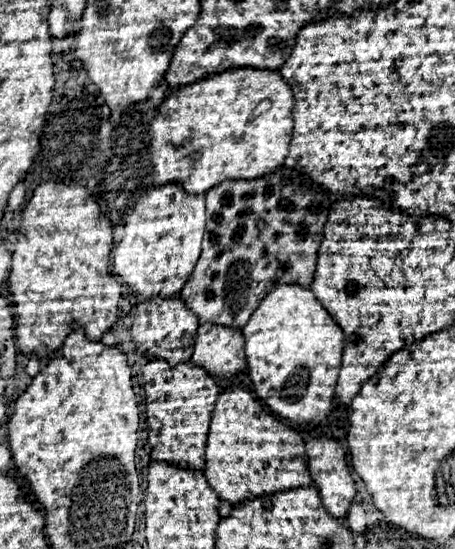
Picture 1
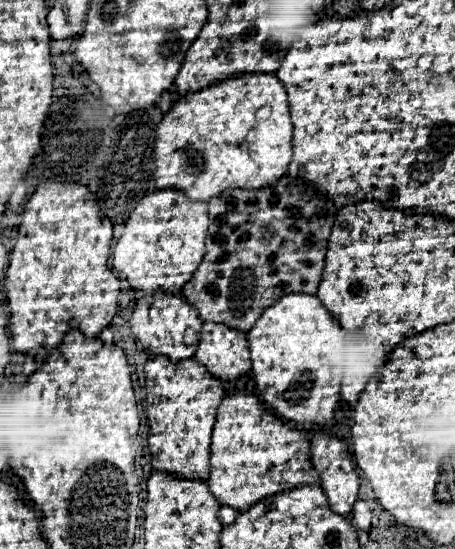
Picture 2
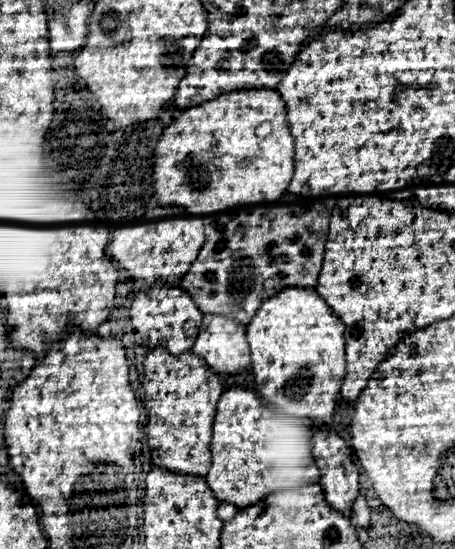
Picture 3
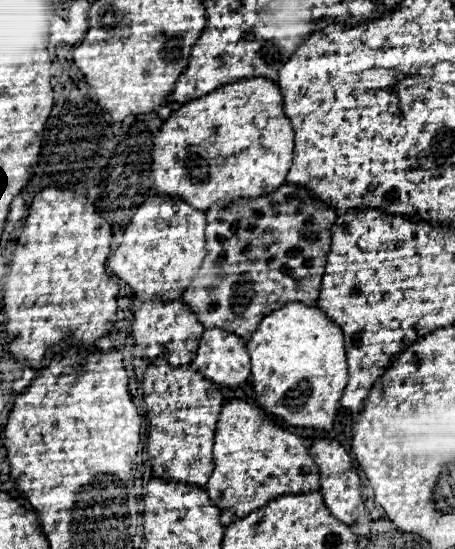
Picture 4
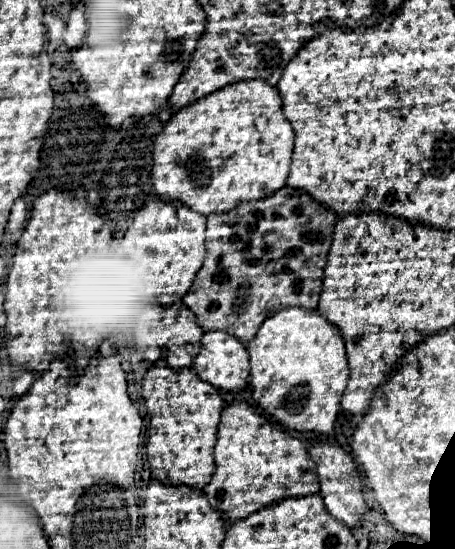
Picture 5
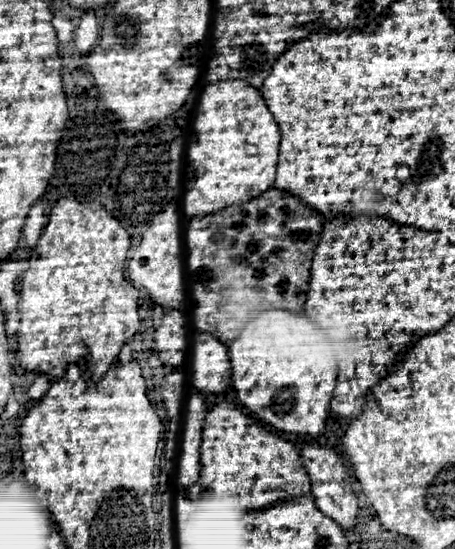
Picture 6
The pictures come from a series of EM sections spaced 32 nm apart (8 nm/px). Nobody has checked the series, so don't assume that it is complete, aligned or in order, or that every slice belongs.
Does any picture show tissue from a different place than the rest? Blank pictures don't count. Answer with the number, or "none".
none

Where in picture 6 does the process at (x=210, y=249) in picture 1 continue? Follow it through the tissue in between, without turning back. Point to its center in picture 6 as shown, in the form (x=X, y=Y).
(x=253, y=257)

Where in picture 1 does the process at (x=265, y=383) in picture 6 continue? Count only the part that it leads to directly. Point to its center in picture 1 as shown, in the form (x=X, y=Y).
(x=293, y=344)

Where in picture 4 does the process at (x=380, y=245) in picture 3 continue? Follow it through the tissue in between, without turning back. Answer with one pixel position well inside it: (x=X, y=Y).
(x=389, y=280)

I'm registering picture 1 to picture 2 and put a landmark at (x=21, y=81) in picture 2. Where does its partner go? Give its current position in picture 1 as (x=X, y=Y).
(x=22, y=85)

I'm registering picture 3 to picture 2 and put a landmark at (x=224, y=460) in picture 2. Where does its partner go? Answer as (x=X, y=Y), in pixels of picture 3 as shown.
(x=223, y=453)

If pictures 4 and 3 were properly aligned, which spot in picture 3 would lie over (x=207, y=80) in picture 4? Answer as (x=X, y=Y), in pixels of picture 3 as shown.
(x=208, y=90)

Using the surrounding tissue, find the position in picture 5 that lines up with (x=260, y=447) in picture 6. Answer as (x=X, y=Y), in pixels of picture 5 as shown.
(x=271, y=448)

